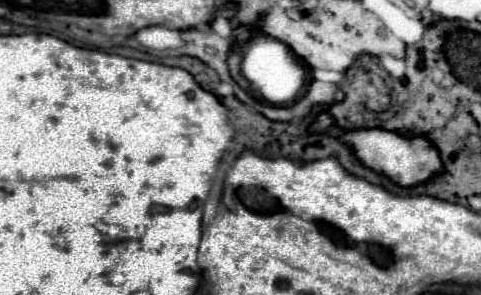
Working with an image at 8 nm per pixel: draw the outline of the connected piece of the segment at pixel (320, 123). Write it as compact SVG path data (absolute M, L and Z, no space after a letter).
M320 115L316 119L316 123L312 125L312 131L326 131L334 137L340 137L346 145L350 145L356 151L356 157L370 169L374 169L376 173L384 173L388 175L394 183L408 187L408 185L418 185L426 179L430 179L432 175L442 171L442 161L436 149L432 149L432 145L428 145L428 141L424 141L424 137L414 137L414 139L406 139L400 137L398 133L392 131L384 131L384 129L362 129L362 131L350 131L344 133L342 129L338 129L332 123L330 115Z

